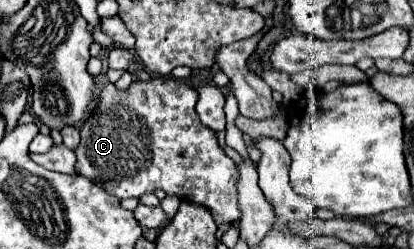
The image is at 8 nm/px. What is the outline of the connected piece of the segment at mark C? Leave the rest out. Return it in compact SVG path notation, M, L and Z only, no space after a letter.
M150 79L132 83L126 91L118 91L112 83L100 89L100 103L94 113L80 127L80 145L76 149L78 173L102 185L118 199L140 197L156 189L168 195L178 195L182 201L204 205L212 211L218 225L232 221L238 223L242 211L238 209L238 169L236 163L220 149L216 135L202 125L196 113L196 99L192 87L180 79Z

